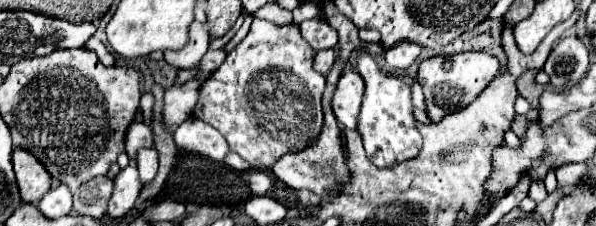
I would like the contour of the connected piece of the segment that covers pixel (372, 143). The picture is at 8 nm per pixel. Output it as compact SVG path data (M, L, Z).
M358 51L356 69L366 81L366 93L364 93L364 101L362 101L358 133L362 135L368 159L376 167L390 167L398 161L414 157L422 147L422 137L414 127L410 85L400 81L398 77L388 77L384 73L380 73L374 57L366 51Z

